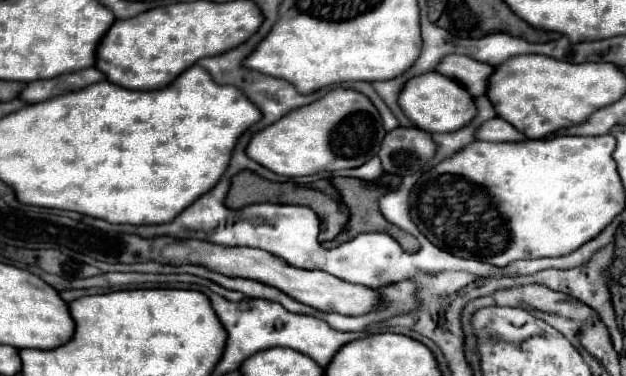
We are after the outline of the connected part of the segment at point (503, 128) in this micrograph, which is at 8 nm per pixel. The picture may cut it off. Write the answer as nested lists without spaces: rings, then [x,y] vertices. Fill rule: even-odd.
[[[502,118],[486,120],[476,130],[476,140],[488,140],[488,142],[518,142],[524,140],[524,134],[520,134],[512,124],[504,122]]]

